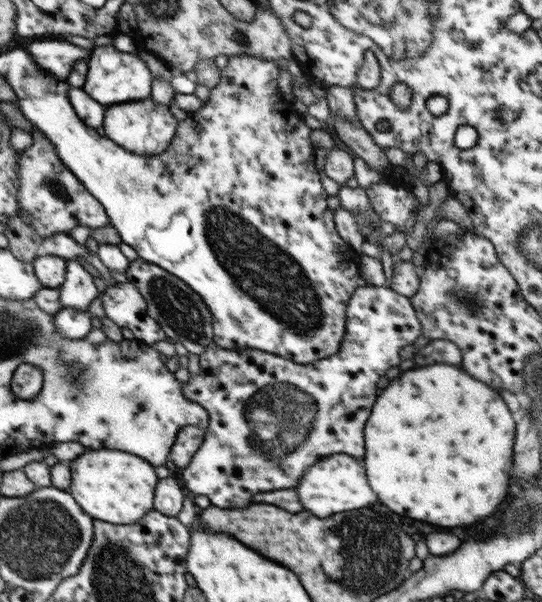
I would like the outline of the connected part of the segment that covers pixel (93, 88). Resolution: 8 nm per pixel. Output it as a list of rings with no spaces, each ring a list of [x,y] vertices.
[[[113,45],[99,46],[91,52],[91,60],[87,64],[89,72],[83,90],[99,104],[111,106],[151,97],[152,74],[147,63],[138,54],[121,52]]]

